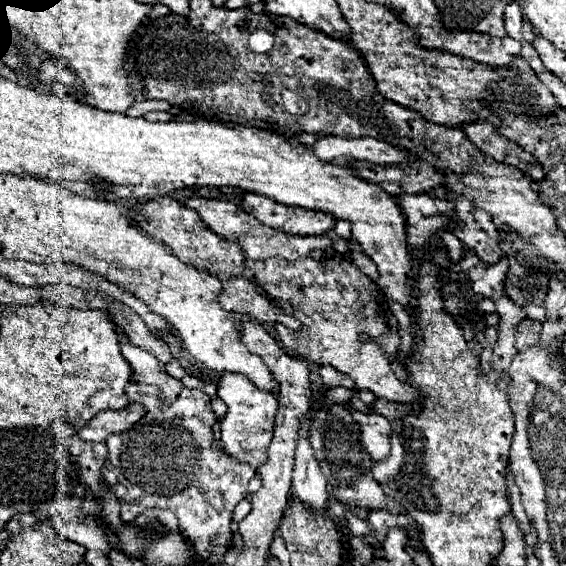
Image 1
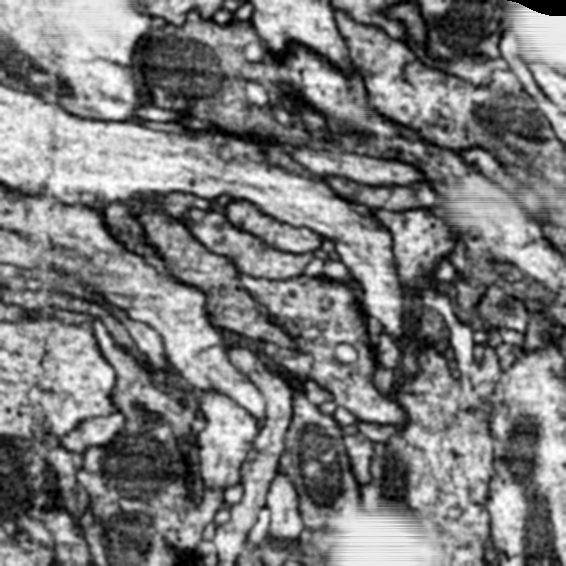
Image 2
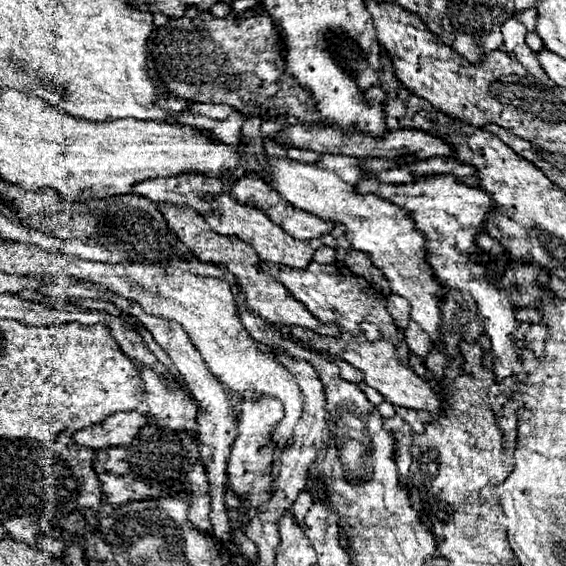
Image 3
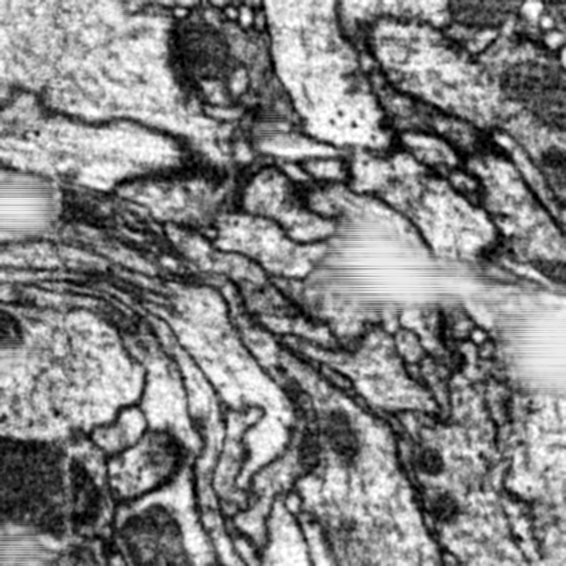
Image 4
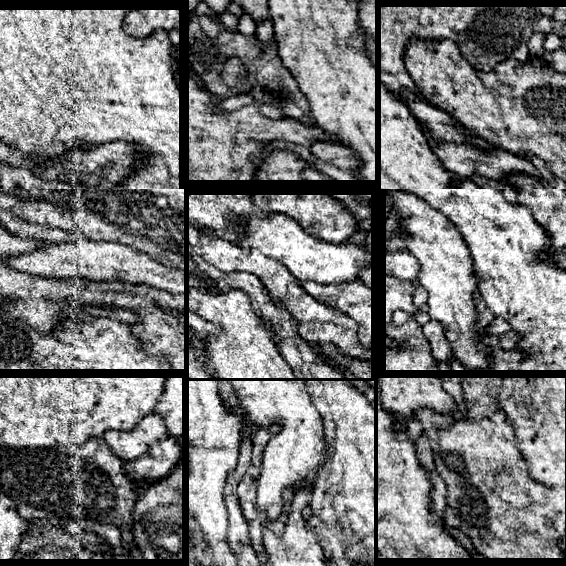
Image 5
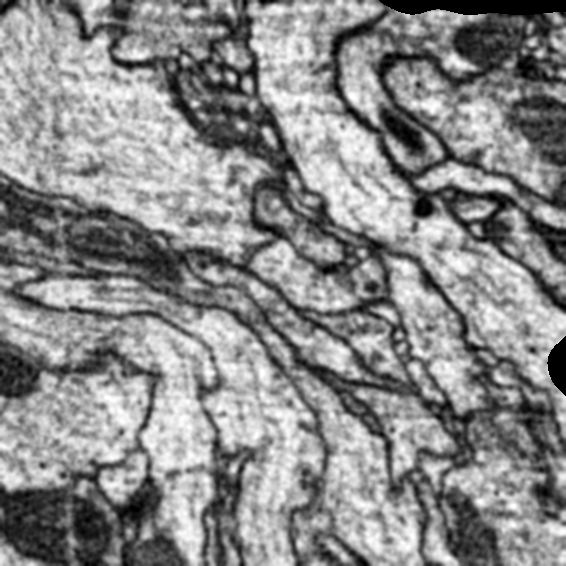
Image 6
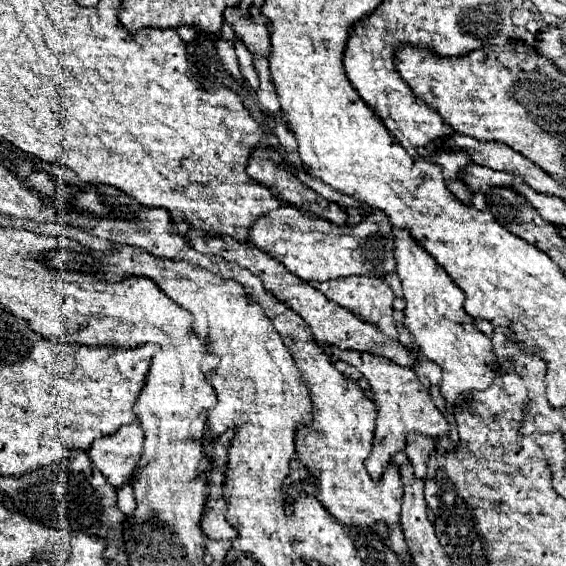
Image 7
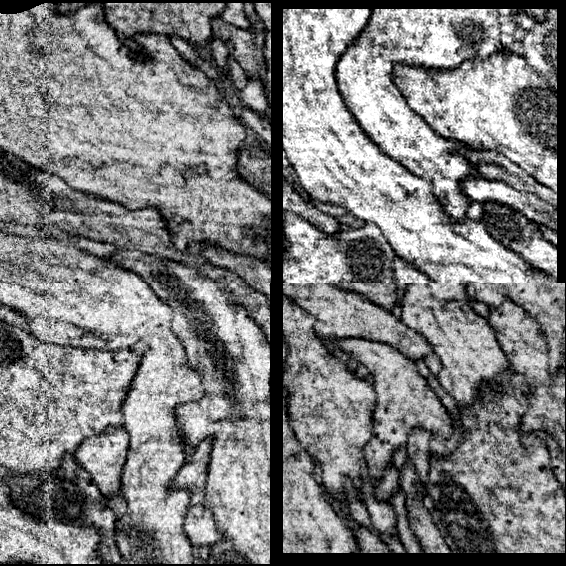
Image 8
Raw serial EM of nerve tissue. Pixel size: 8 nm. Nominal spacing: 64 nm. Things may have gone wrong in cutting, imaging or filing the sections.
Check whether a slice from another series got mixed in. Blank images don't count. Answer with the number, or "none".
none

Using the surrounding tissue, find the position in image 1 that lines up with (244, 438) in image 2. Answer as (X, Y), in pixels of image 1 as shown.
(266, 425)

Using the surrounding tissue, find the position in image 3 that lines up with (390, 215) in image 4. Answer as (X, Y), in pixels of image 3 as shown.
(390, 213)

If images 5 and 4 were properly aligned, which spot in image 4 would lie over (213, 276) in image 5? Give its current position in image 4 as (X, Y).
(193, 273)

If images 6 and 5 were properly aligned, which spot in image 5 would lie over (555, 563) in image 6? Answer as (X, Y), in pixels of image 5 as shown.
(553, 528)

